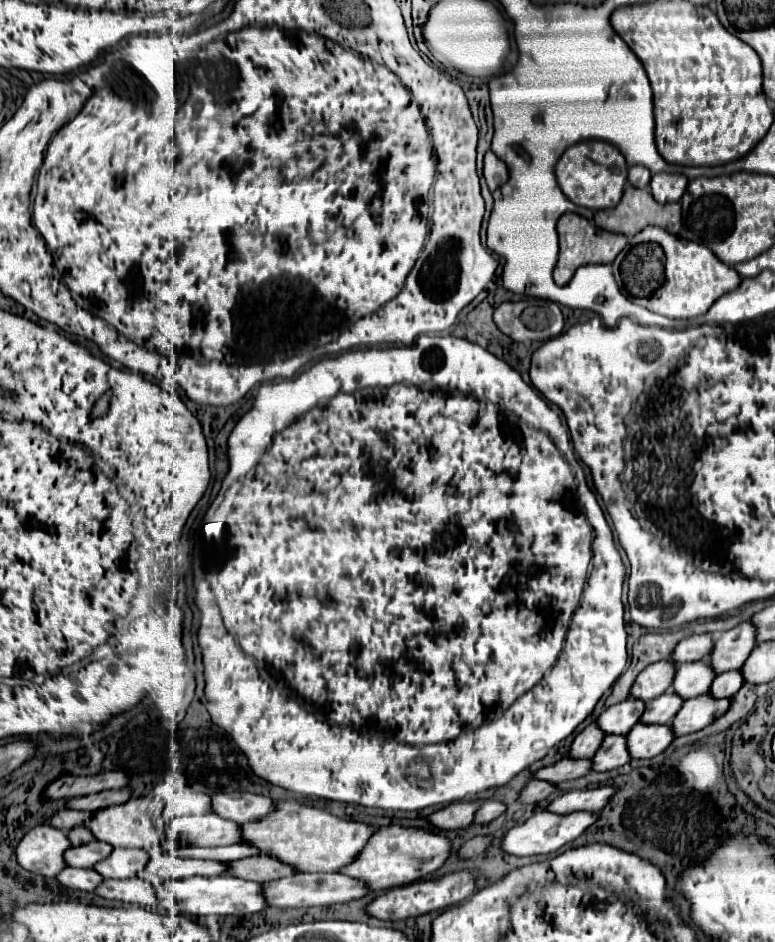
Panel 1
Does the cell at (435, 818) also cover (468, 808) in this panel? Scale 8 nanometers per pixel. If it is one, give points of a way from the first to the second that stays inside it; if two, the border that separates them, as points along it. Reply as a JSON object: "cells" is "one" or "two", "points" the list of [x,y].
{"cells":"one","points":[[445,820]]}

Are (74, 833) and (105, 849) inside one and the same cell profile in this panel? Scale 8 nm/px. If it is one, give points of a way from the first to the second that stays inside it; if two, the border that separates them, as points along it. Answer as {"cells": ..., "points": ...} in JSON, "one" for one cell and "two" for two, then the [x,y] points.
{"cells":"two","points":[[71,846],[82,846],[83,844],[88,844],[89,842],[91,842],[91,840],[94,839]]}

